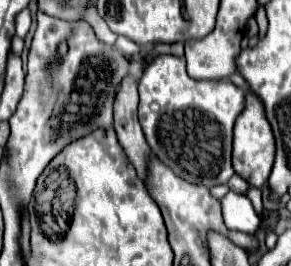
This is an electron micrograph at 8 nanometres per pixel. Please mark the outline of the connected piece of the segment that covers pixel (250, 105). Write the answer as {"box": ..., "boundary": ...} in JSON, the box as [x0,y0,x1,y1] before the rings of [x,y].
{"box":[232,88,274,186],"boundary":[[[246,88],[246,108],[238,116],[238,122],[234,126],[234,152],[232,152],[232,164],[236,174],[246,178],[250,186],[264,186],[268,182],[270,170],[274,166],[274,134],[270,130],[270,122],[266,122],[266,110],[262,106],[262,100],[252,94],[250,88]]]}

